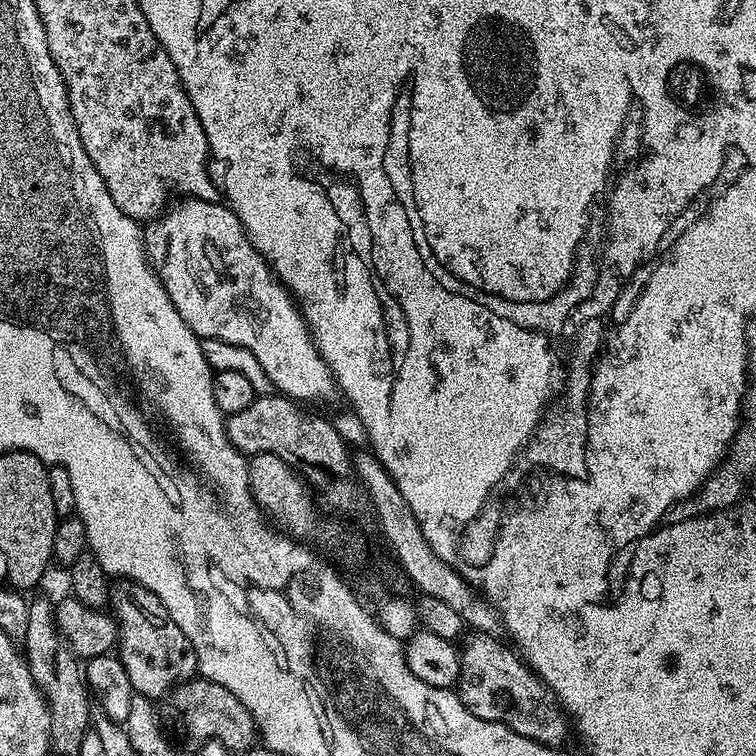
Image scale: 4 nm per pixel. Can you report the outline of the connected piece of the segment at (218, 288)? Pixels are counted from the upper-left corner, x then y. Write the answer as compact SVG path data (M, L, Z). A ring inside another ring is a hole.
M180 198L177 201L143 229L142 241L144 254L162 282L170 302L174 302L174 310L182 314L182 322L186 322L186 326L190 326L192 333L198 337L218 339L235 347L244 347L254 354L279 395L293 402L330 399L332 392L337 391L336 381L328 363L320 357L296 301L258 254L231 208L211 200Z

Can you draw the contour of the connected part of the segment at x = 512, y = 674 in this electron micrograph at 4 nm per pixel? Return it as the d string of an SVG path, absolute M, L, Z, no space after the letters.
M473 630L463 637L458 648L460 677L454 685L462 706L466 706L466 710L478 718L506 725L514 730L514 734L530 738L547 748L559 749L560 743L568 736L568 728L570 732L565 713L545 688L543 680L511 647L508 649L500 642L485 632Z

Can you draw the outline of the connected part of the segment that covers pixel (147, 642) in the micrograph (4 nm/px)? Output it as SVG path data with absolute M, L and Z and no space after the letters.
M120 596L111 601L110 612L116 622L116 647L122 666L126 666L126 678L130 678L130 686L137 696L145 696L154 702L160 702L164 695L171 693L178 682L191 680L197 675L196 655L192 643L182 634L182 630L163 615L151 616L142 605L128 596Z

